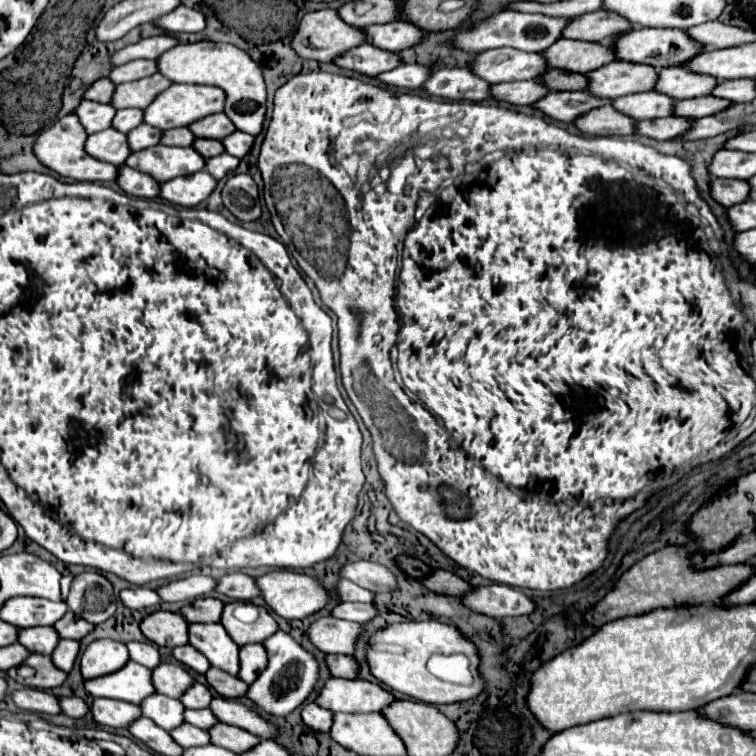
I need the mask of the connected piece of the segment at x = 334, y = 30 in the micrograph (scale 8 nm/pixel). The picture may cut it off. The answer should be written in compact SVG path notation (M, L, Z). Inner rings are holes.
M316 10L316 12L308 12L304 14L304 18L300 20L296 34L290 42L292 50L304 58L304 60L316 60L316 62L332 62L336 56L344 54L346 50L360 46L366 42L366 36L360 28L348 26L346 22L340 20L336 10Z

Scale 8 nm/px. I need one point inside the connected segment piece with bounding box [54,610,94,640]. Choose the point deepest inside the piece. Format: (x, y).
(68, 627)

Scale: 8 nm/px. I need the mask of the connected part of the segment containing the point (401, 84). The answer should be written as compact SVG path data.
M402 64L396 70L388 70L384 74L378 74L376 80L380 80L382 84L392 84L398 88L410 88L410 90L418 90L424 80L430 76L430 66L418 66L418 64Z

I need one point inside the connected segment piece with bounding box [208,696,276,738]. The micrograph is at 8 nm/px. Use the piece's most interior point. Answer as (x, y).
(228, 711)

